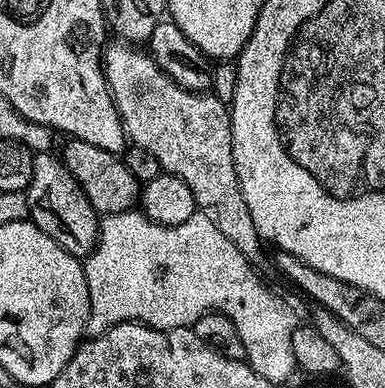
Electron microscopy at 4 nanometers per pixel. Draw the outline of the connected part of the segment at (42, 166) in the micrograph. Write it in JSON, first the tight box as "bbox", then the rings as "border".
{"bbox":[26,153,100,260],"border":[[[55,153],[36,154],[34,176],[26,193],[28,218],[35,226],[42,228],[46,236],[53,238],[62,248],[66,248],[66,252],[81,260],[96,249],[96,238],[100,234],[100,218],[90,200],[86,200],[86,192],[82,192],[78,180],[70,176],[70,168],[66,168]]]}

